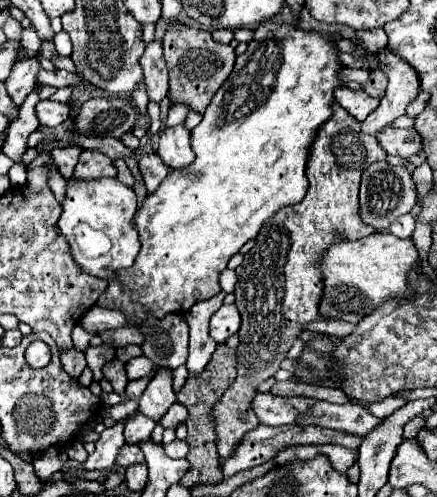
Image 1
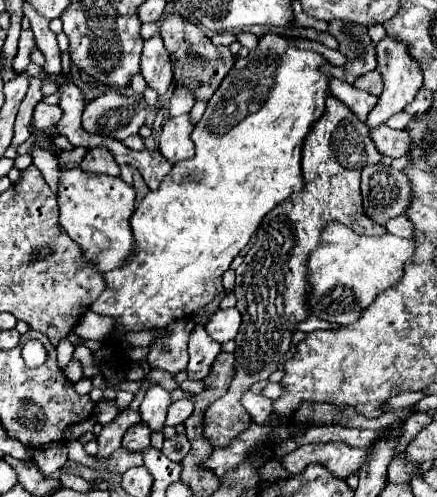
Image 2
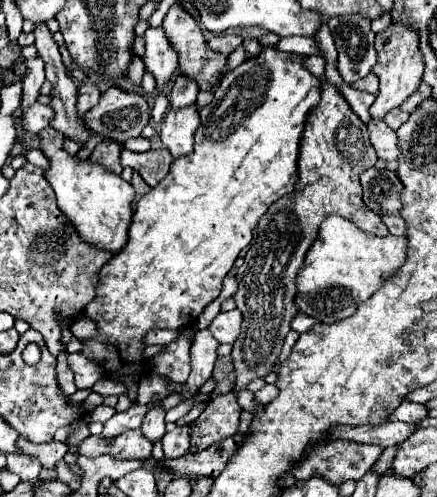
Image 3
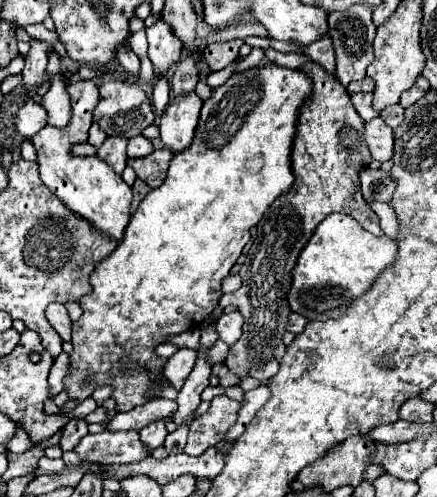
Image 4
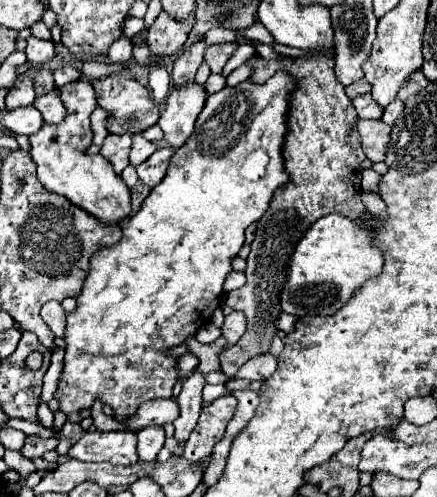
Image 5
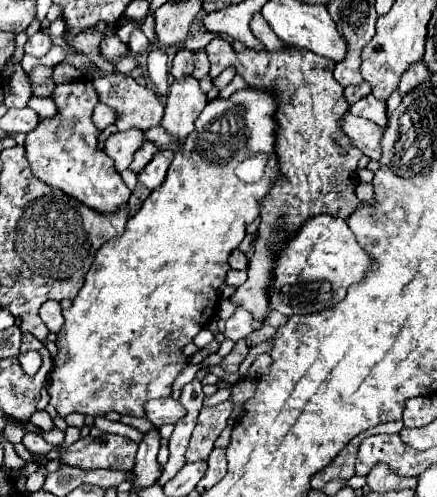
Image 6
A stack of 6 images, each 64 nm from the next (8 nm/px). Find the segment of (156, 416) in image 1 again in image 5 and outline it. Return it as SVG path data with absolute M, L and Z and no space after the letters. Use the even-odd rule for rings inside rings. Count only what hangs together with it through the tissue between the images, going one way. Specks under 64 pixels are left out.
M148 426L138 430L138 458L140 462L156 462L156 454L164 446L164 428Z

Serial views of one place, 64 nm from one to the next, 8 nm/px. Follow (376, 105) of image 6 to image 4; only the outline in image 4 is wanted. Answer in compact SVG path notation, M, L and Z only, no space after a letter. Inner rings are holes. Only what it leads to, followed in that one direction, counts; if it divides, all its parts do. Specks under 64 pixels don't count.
M360 92L360 94L350 94L350 98L352 98L352 104L354 104L356 112L362 116L362 120L368 122L368 120L380 116L380 112L374 110L374 106L372 106L372 94Z

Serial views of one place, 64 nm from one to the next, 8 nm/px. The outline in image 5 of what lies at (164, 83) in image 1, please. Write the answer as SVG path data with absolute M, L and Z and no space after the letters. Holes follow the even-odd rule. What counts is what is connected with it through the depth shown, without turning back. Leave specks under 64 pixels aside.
M162 10L154 26L146 34L150 52L158 58L176 54L176 50L180 50L186 44L192 26L194 26L194 16L188 16L186 20L176 20L174 16Z

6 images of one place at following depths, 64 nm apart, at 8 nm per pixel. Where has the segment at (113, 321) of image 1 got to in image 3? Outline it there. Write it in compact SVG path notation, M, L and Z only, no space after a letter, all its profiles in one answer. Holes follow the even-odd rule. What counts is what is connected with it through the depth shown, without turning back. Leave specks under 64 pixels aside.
M82 316L82 318L78 318L78 320L72 324L72 334L74 334L76 338L88 338L88 336L92 336L92 332L96 332L94 328L96 328L96 326L94 326L90 320L86 320L86 316Z

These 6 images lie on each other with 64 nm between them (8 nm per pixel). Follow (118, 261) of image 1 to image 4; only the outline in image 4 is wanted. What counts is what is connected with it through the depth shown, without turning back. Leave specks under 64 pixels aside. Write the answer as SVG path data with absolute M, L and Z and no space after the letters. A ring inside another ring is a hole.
M76 80L66 86L72 104L72 118L68 126L54 128L44 126L34 138L32 144L38 156L38 174L40 180L76 214L86 218L100 232L122 240L124 228L130 222L130 202L132 188L120 178L120 174L112 172L112 168L100 158L76 158L70 150L74 144L88 140L88 128L92 124L92 112L98 104L98 88L92 80Z

